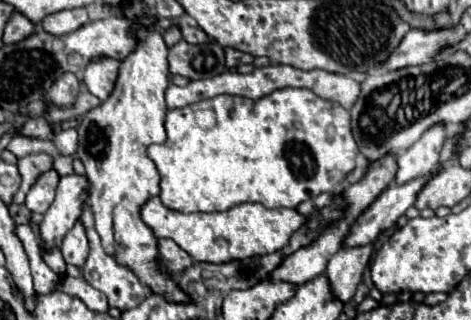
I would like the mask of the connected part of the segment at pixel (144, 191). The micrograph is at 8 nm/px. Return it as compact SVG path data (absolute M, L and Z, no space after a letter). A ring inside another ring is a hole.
M134 26L134 34L138 38L136 52L132 52L128 58L122 60L114 92L98 108L90 110L78 128L76 156L86 166L86 176L90 180L88 204L92 208L92 214L96 220L96 232L102 238L104 250L110 256L114 256L120 266L126 266L128 270L132 270L140 278L140 282L150 288L150 292L164 296L172 304L190 302L190 296L176 284L176 280L164 268L160 254L158 254L158 238L154 236L150 226L146 226L140 218L140 208L152 196L160 194L160 174L158 174L154 162L146 156L146 148L150 144L164 144L164 140L166 140L164 116L166 116L168 108L164 102L164 90L168 86L168 60L166 60L168 48L166 48L162 34L158 30L146 30L146 28Z

